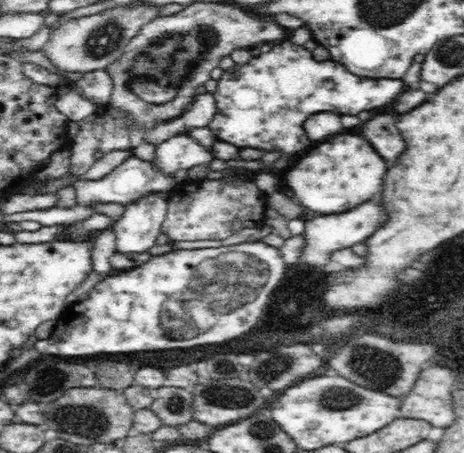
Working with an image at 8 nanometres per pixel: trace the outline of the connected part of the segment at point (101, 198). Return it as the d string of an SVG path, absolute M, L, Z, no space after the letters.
M136 156L127 159L122 158L116 169L108 175L96 181L84 181L82 179L73 183L76 191L74 205L76 207L98 207L98 205L123 205L128 207L130 203L138 203L154 193L164 193L170 191L176 184L180 183L175 177L162 177L156 173L149 164L149 161L141 160Z

